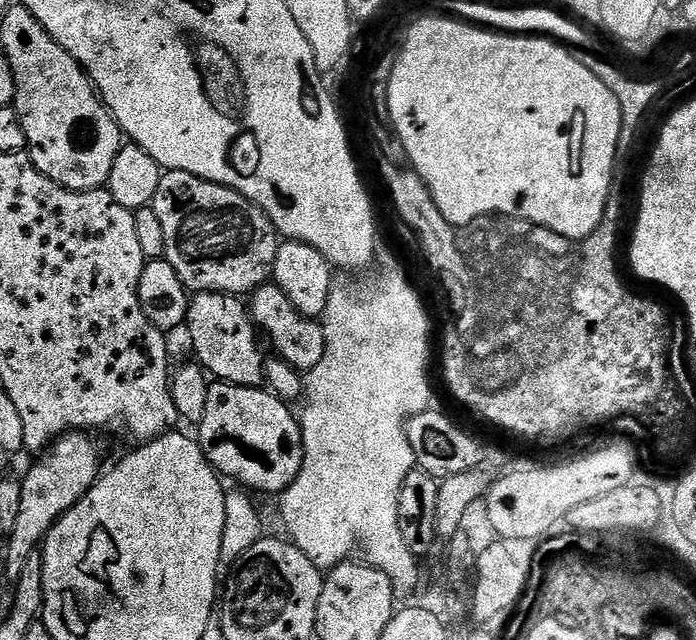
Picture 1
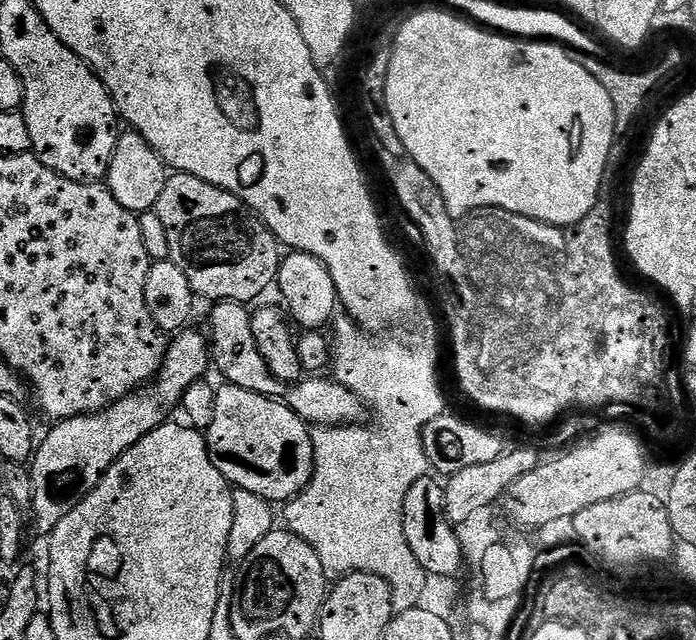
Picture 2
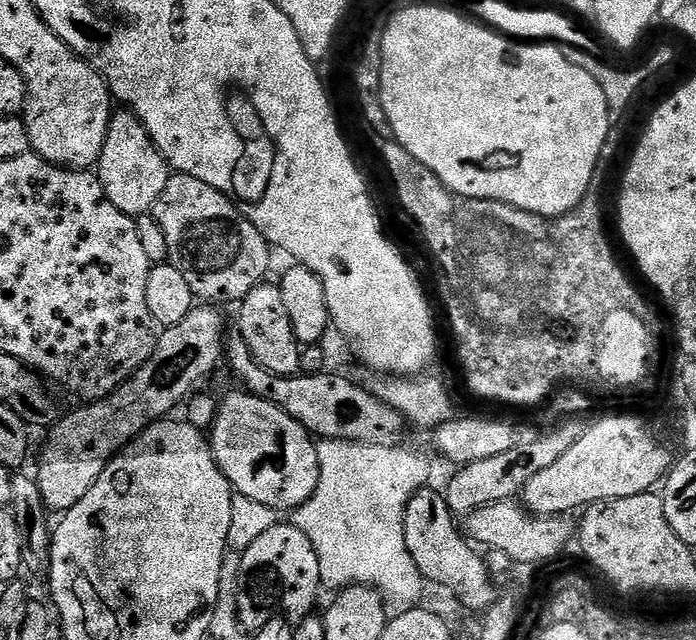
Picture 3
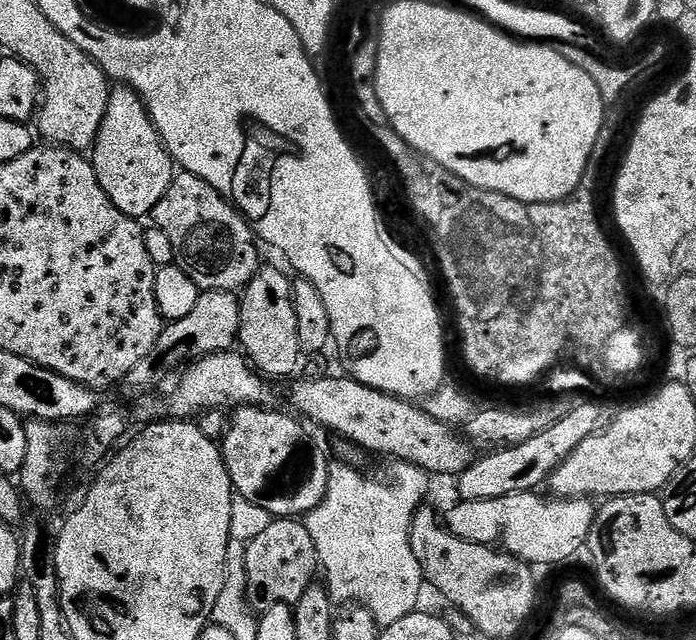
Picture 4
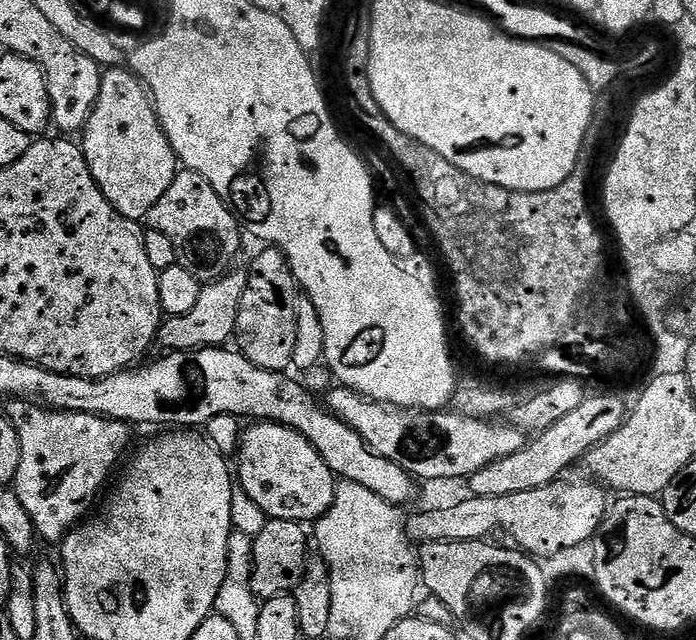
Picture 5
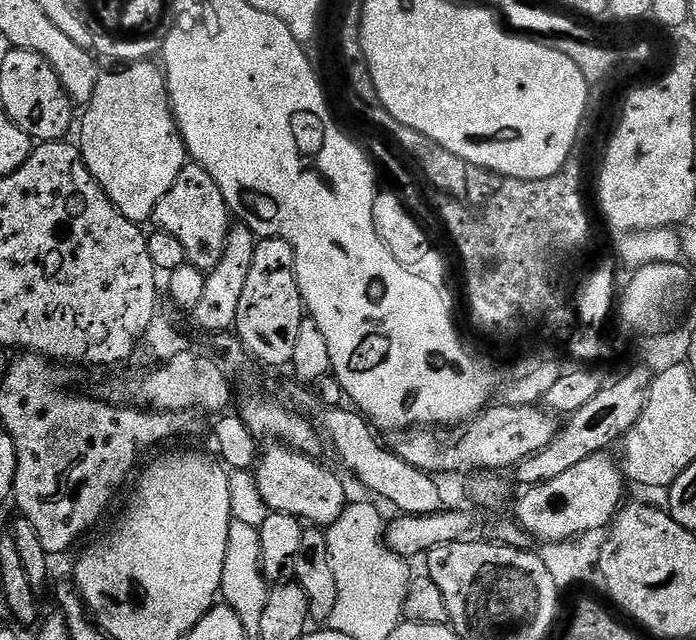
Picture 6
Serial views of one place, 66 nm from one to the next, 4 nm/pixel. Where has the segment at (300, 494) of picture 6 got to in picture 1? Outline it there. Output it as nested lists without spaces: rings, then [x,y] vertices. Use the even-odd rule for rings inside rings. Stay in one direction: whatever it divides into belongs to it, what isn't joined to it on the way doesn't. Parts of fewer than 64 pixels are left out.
[[[209,383],[206,414],[198,425],[200,448],[221,477],[233,476],[240,483],[237,485],[253,493],[282,494],[296,481],[304,461],[300,422],[288,408],[285,401],[264,388]]]

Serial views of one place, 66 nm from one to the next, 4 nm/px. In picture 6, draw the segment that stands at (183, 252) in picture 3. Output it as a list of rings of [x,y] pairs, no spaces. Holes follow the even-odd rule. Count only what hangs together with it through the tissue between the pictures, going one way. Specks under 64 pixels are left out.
[[[185,164],[182,174],[178,174],[178,182],[174,182],[174,186],[166,190],[166,198],[158,202],[154,224],[159,231],[174,234],[174,238],[182,242],[187,263],[193,264],[200,272],[212,272],[214,266],[222,262],[222,254],[228,241],[230,213],[227,202],[222,198],[222,190],[218,190],[218,182],[210,178],[201,164]]]

